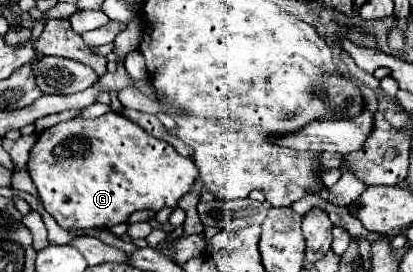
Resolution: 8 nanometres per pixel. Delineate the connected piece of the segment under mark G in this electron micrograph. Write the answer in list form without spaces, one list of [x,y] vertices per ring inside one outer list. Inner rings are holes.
[[[108,112],[100,118],[72,118],[44,130],[30,150],[28,174],[38,188],[44,208],[62,228],[112,228],[128,222],[136,210],[160,212],[162,208],[176,208],[180,198],[192,190],[198,178],[198,168],[190,158],[180,156],[166,140],[158,140],[144,132],[128,118]]]

